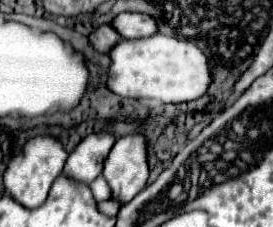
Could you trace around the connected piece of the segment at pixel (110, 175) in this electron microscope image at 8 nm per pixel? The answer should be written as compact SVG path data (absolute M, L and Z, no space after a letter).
M123 136L119 138L103 166L103 176L111 188L111 200L117 200L121 206L131 202L147 184L147 150L145 138Z

